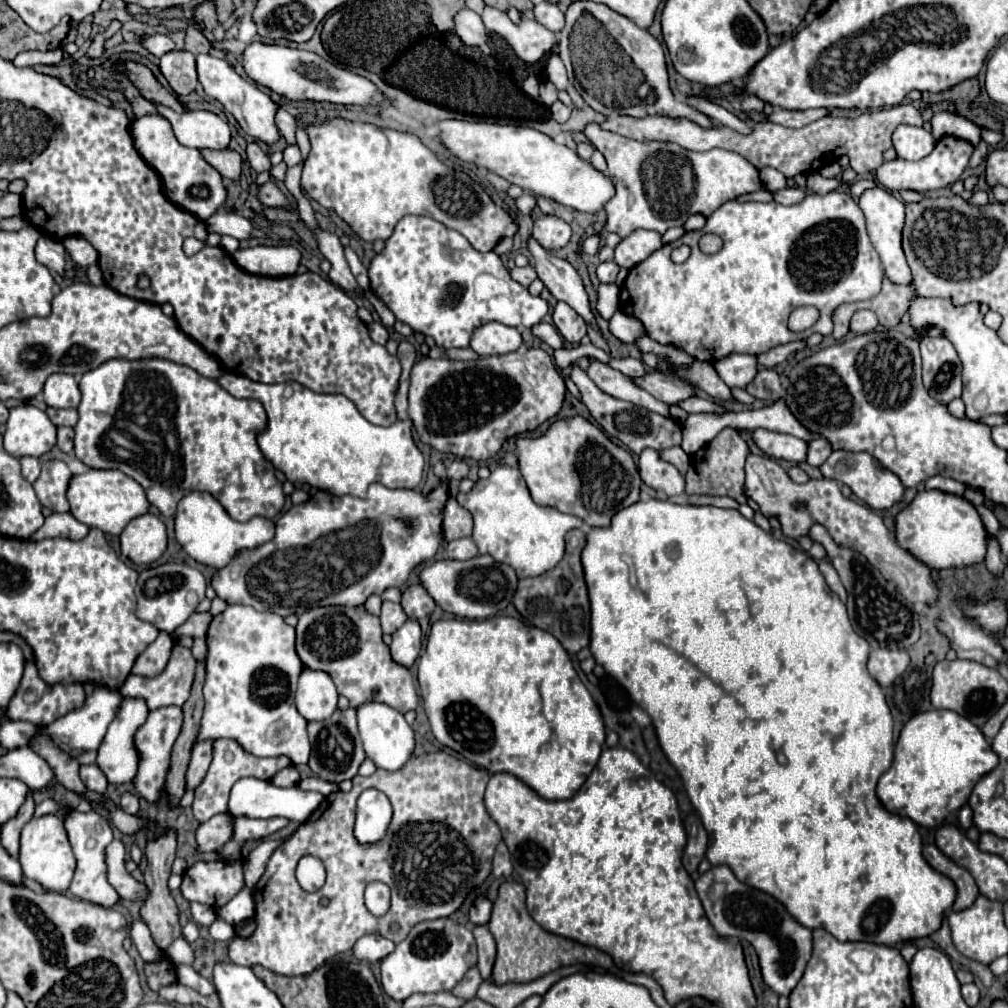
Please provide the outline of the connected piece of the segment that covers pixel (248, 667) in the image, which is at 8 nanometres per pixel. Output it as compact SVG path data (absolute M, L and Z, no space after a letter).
M229 605L223 613L215 615L209 631L207 631L207 647L209 647L209 655L207 655L207 679L205 679L205 713L201 719L201 729L199 729L199 739L219 739L219 737L227 737L227 739L235 739L241 743L241 747L257 757L279 757L285 755L293 761L293 765L299 763L308 763L311 754L311 743L307 733L307 719L299 715L297 707L295 707L295 687L297 687L297 679L303 671L303 663L295 651L295 629L291 625L285 623L285 619L277 613L259 613L249 605Z

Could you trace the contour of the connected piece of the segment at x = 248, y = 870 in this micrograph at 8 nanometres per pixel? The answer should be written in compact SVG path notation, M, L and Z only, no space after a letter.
M275 839L275 841L263 841L259 843L247 857L245 857L245 863L243 863L243 869L245 869L245 885L251 889L259 877L265 873L265 865L271 857L271 853L283 843L285 839Z

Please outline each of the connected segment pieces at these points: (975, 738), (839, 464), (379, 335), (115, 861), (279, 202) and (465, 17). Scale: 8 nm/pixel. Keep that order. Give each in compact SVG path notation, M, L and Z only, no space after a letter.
M941 709L917 713L899 733L893 765L881 775L877 797L893 815L909 817L921 827L939 827L949 813L967 803L975 783L997 763L999 757L995 757L979 727L959 713Z
M833 451L827 461L819 467L823 477L835 479L845 483L863 503L867 503L871 509L889 509L893 503L897 503L903 495L903 485L899 477L895 477L891 471L887 471L873 455L869 453L853 453L853 451Z
M371 323L369 325L369 333L371 333L371 339L375 343L379 343L379 345L385 345L389 341L389 333L381 323Z
M113 839L107 847L107 879L117 889L121 899L145 901L149 889L143 881L137 881L131 873L125 871L126 848L119 839Z
M273 183L259 187L259 201L263 203L263 207L285 207L287 205L285 195Z
M463 9L455 17L455 33L459 39L469 45L478 48L485 56L492 54L490 37L483 21L475 11Z

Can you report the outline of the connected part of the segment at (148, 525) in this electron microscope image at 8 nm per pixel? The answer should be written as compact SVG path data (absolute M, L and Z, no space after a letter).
M151 513L131 519L121 533L121 553L137 565L157 561L167 549L165 523Z

